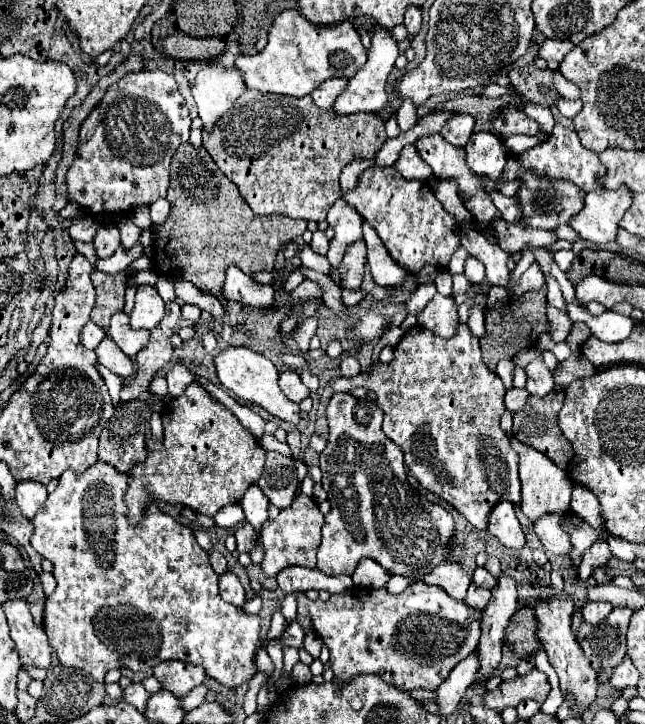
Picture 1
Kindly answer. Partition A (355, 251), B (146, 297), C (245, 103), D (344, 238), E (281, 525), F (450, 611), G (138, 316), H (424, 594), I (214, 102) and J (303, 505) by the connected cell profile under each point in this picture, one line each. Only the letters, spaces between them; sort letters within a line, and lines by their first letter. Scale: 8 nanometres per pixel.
A
B G
C
D
E J
F H
I

